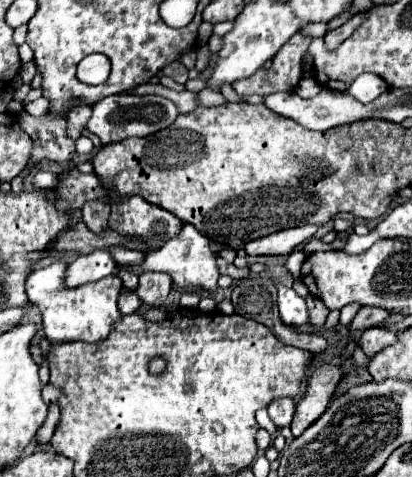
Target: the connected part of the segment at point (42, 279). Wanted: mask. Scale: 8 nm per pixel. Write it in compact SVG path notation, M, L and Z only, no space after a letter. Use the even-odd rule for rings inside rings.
M54 261L52 265L32 271L26 279L26 295L28 299L40 309L44 335L52 343L66 343L66 341L86 341L98 343L108 337L112 325L118 321L120 311L116 307L118 295L122 291L122 281L116 275L104 277L98 283L86 283L76 289L64 289L64 271L66 263Z

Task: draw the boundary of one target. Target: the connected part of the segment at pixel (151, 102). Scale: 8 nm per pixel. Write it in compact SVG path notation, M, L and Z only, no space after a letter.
M110 95L102 101L98 101L92 107L92 117L88 121L88 129L100 137L104 145L118 143L128 137L148 137L160 129L166 129L174 123L174 119L180 115L178 107L160 95Z

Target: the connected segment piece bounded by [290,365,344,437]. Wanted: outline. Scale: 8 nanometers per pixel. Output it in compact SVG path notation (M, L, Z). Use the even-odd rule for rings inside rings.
M320 365L318 369L314 369L314 373L308 377L308 387L304 397L298 399L296 415L290 425L294 437L306 431L328 409L342 377L344 373L336 365Z

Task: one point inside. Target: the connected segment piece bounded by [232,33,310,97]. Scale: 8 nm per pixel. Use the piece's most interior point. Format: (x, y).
(286, 71)

